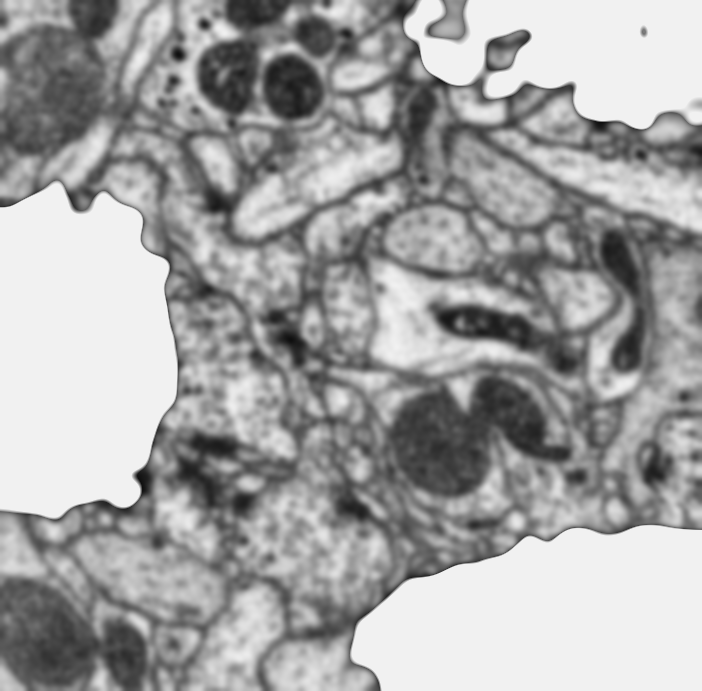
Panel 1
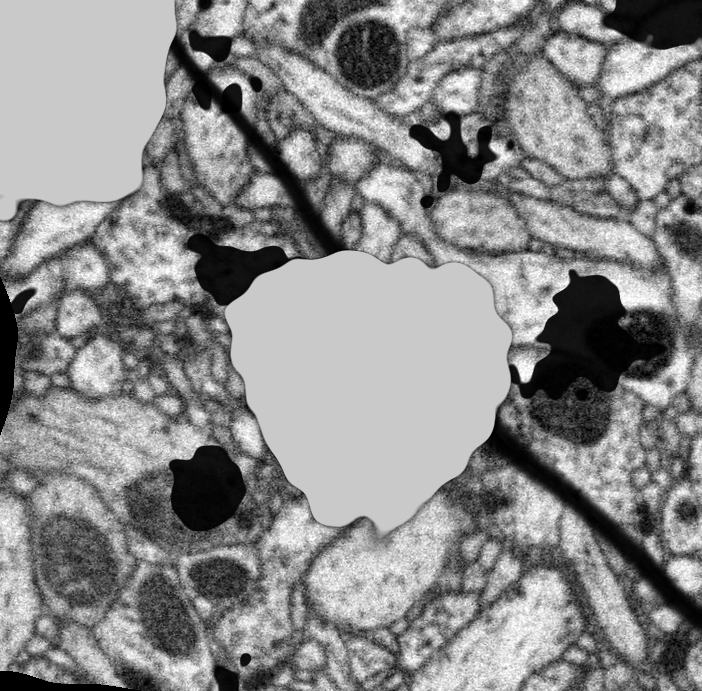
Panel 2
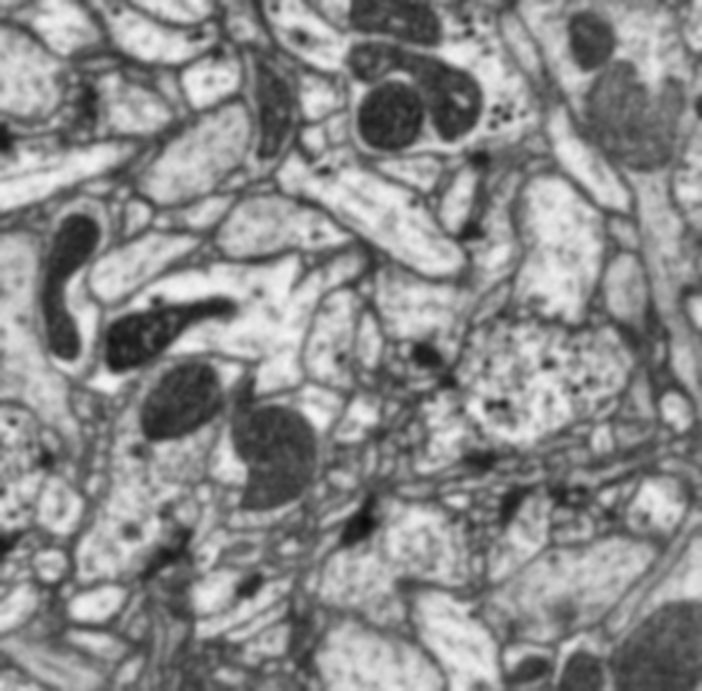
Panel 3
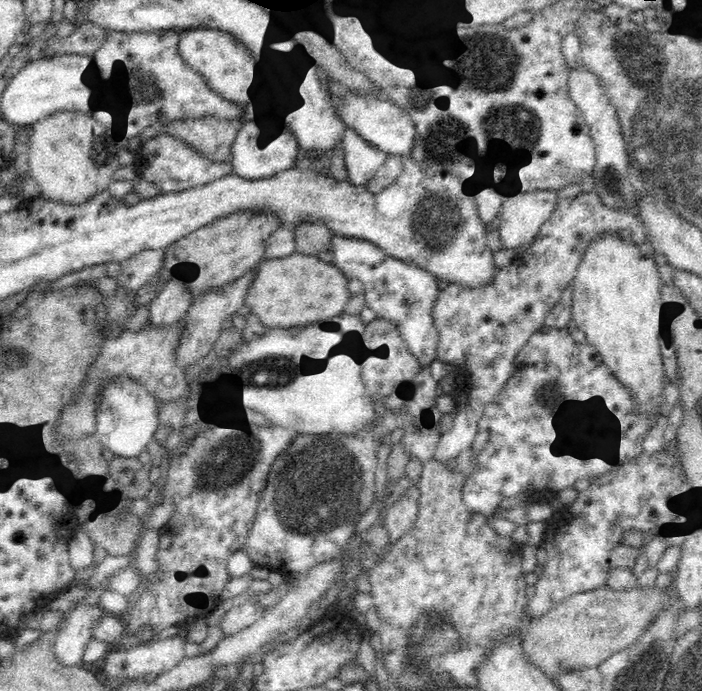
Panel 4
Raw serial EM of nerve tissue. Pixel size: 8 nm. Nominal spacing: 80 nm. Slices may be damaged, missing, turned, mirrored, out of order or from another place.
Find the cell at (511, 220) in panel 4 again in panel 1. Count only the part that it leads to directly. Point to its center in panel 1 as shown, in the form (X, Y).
(211, 151)

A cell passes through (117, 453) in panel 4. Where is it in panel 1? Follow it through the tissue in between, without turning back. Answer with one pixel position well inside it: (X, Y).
(616, 354)

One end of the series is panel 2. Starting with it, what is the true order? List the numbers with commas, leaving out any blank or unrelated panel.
2, 3, 1, 4

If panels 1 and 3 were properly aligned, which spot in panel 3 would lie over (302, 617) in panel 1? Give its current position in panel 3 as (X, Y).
(407, 632)

